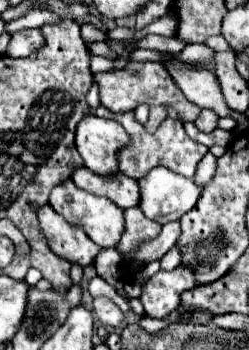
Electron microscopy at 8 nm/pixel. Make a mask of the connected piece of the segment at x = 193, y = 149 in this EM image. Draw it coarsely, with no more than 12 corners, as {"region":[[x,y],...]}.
{"region":[[134,112],[94,114],[112,118],[130,134],[118,150],[122,174],[142,178],[166,166],[192,178],[208,152],[166,118],[152,134]]}

